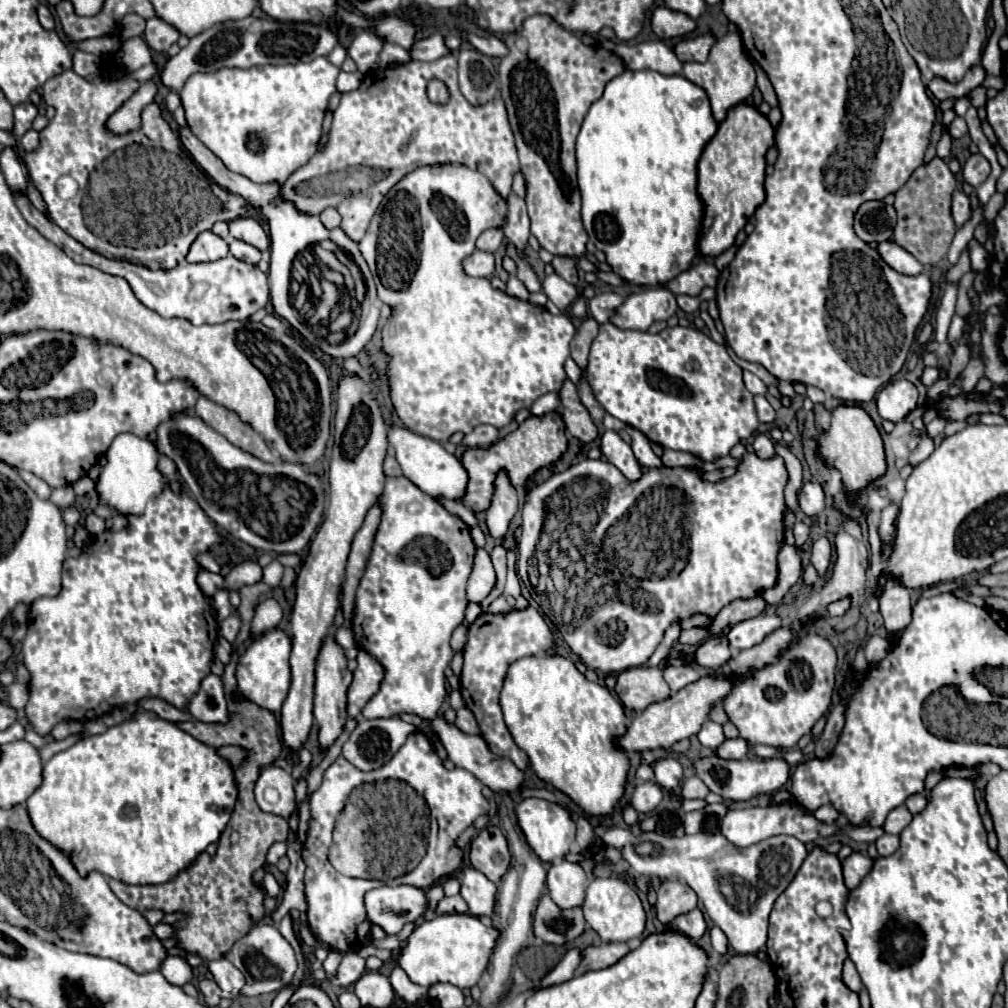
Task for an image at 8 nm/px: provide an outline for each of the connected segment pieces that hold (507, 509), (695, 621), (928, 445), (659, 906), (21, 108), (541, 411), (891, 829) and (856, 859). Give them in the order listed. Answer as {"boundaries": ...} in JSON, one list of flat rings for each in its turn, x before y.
{"boundaries":[[[501,471,497,475,497,481,495,481,493,503,487,509,489,535,493,539,503,539,515,513,517,513,517,493,515,493,515,487,511,485,507,473]],[[697,613,683,620,681,623,681,627,683,630,689,629,692,627,708,627,711,624,712,620,713,618]],[[917,431,917,435,921,435,921,441,919,441,919,445,909,453,909,465,913,465,913,467,917,467,919,463,923,463,931,453,933,453,933,439,931,437,927,437,927,433,919,433]],[[665,879,657,887,655,909,657,909,657,919,661,923,667,925,677,915,689,913,695,907,697,907,697,895,687,883,681,883,677,879]],[[31,101,17,105,15,107,15,121,13,121,15,137,23,137,31,129,31,123,35,117,37,117,37,107]],[[545,393,531,405,529,411,531,411,531,415,545,415,549,411,557,411,557,407,559,407,557,393]],[[905,805,895,807,895,809,887,815,887,819,885,819,885,823,883,823,883,831,885,831,885,833,895,833,895,835,899,835,899,833,911,823,911,819,913,819,913,815,909,813,909,809,907,809]],[[851,853,845,861,843,861,843,877,845,877,845,885,849,889,859,887,859,883,863,881,863,877,871,871,873,867,873,859,861,855,861,853]]]}

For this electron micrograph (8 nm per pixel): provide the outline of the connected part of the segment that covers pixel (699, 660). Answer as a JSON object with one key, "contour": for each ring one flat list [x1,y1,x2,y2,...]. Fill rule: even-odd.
{"contour":[[715,635,715,637,709,637,703,645,697,647,695,651,695,657,687,663,691,667,721,667,723,663,727,663,731,659,731,651,729,651,729,645,727,645,727,639,725,635]]}

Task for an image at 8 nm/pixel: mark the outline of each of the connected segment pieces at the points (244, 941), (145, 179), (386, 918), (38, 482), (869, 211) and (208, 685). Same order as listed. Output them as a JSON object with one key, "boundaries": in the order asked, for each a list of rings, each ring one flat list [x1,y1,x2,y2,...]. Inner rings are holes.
{"boundaries":[[[255,925,249,929,245,937,241,937,227,959,245,975,247,985,243,987,243,995,261,995,261,993,271,993,287,987,297,971,297,959,293,947,287,943,287,939,275,929,273,925]],[[65,71,51,77,43,85,43,99,47,105,53,105,57,113,51,123,39,133,41,147,31,153,25,153,25,163,31,181,35,183,47,205,47,217,51,217,51,221,59,225,67,235,107,259,125,259,129,263,167,271,177,267,187,257,189,245,195,241,195,237,201,231,211,229,213,223,229,223,237,217,259,219,261,215,257,215,257,211,253,211,253,207,249,207,249,203,245,203,241,195,229,195,229,191,213,183,205,175,205,171,201,171,201,167,181,147,177,133,161,117,159,105,151,103,145,107,141,115,143,125,137,131,131,131,127,135,113,135,105,129,105,119,123,101,127,101,127,97,135,93,137,87,139,81,133,79,103,79,95,85,73,71],[61,175,71,175,79,183,77,197,63,201,55,193,55,181]],[[411,885,379,887,365,895,369,919,387,935,399,935,405,923,415,923,427,909,427,893]],[[19,471,19,475,21,475,21,479,23,479,41,499,49,499,51,487,49,487,43,479,39,479,37,475,33,475,33,473,29,473,29,471]],[[865,201,855,213,855,233,865,241,889,241,897,223,895,209,883,201]],[[207,675,201,681,201,689,193,697,193,703,189,703,189,713,205,723,225,723,227,721,227,705,225,705,225,693,221,677]]]}

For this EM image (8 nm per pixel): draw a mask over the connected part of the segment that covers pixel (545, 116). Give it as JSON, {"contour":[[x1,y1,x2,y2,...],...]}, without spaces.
{"contour":[[533,15,525,19,521,31,513,31,507,35,505,45,509,49,507,55,499,59,499,89,507,107,509,123,513,127,515,145,519,151,521,173,527,185,527,209,531,219,531,233,539,239,541,247,545,247,553,255,567,255,579,259,577,265,583,271,593,271,593,265,583,257,587,233,581,223,581,197,577,189,577,165,575,165,575,139,581,129,581,123,591,107,601,95,605,85,625,71,623,61,603,49,585,45,575,33,565,31,553,17,549,15]]}

